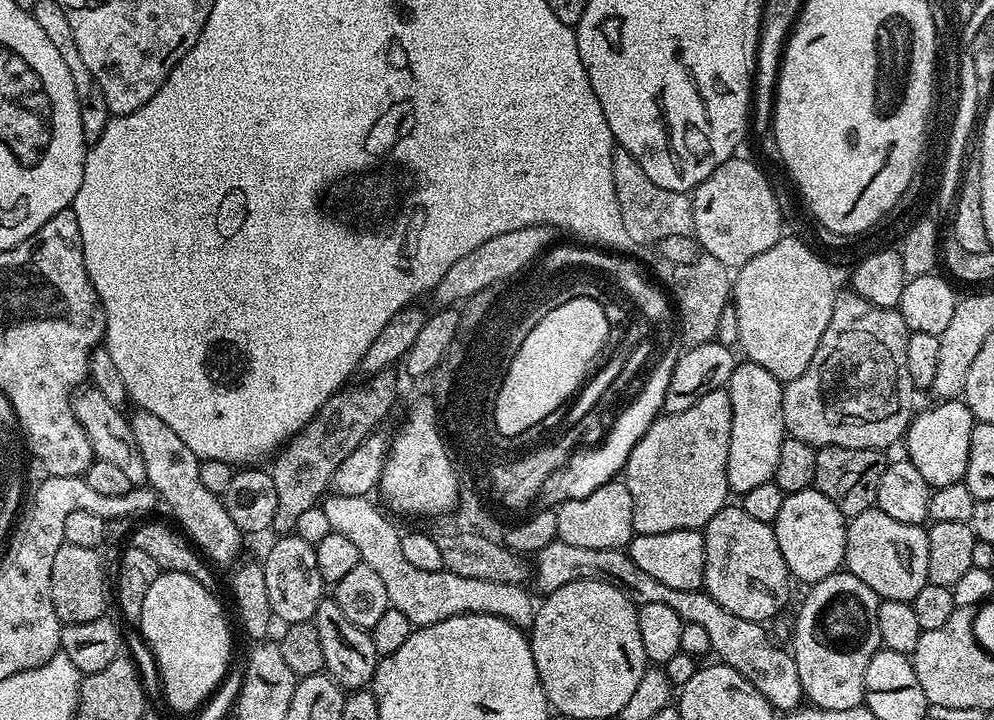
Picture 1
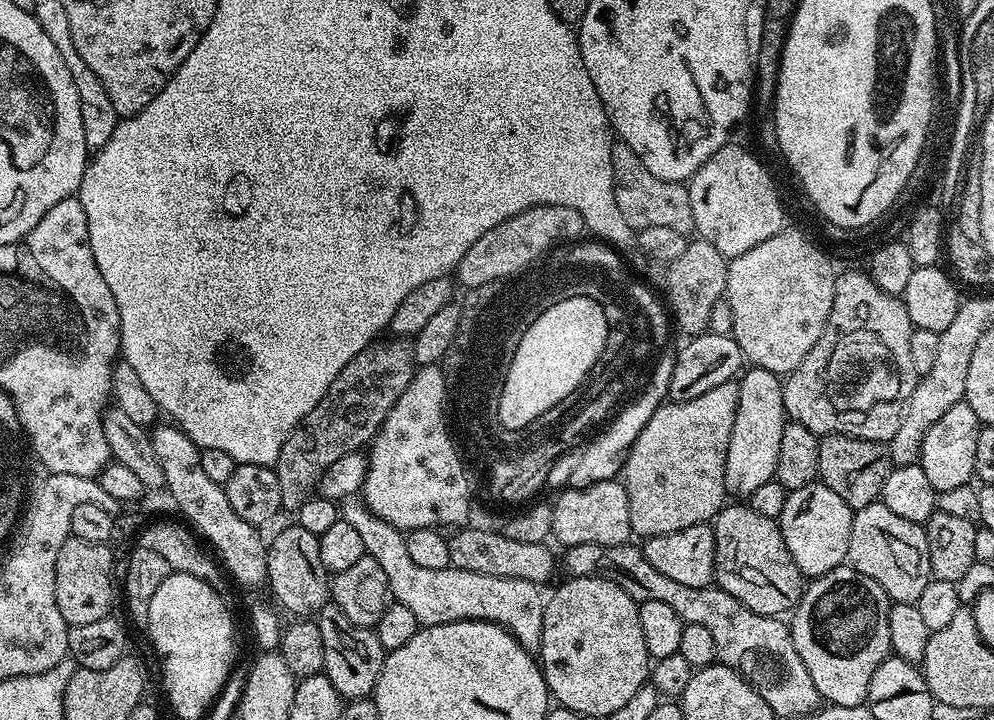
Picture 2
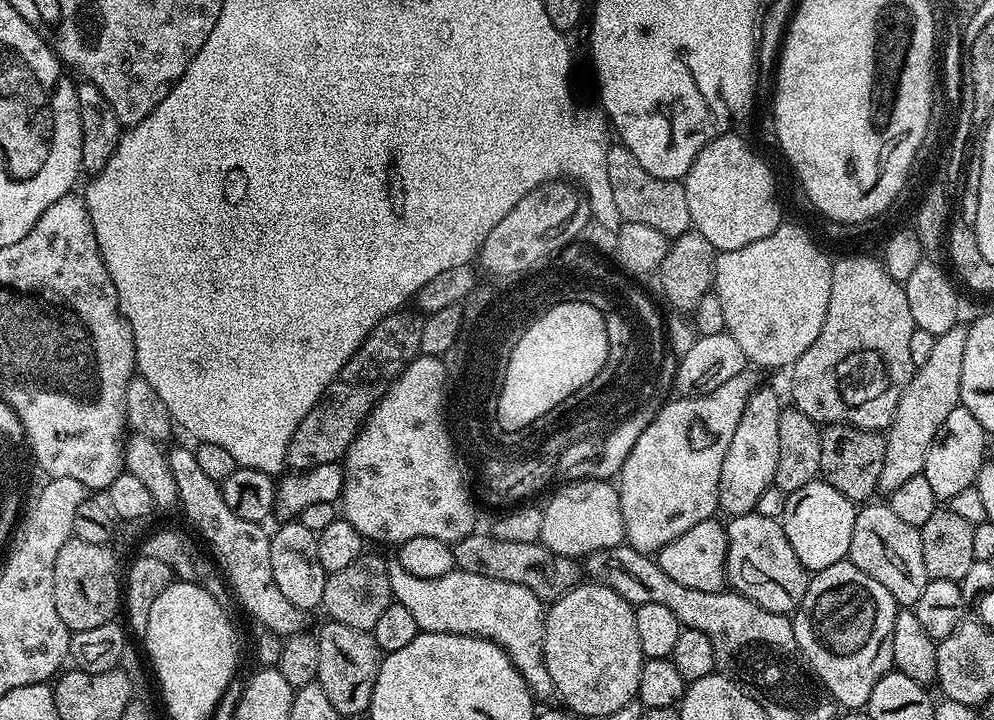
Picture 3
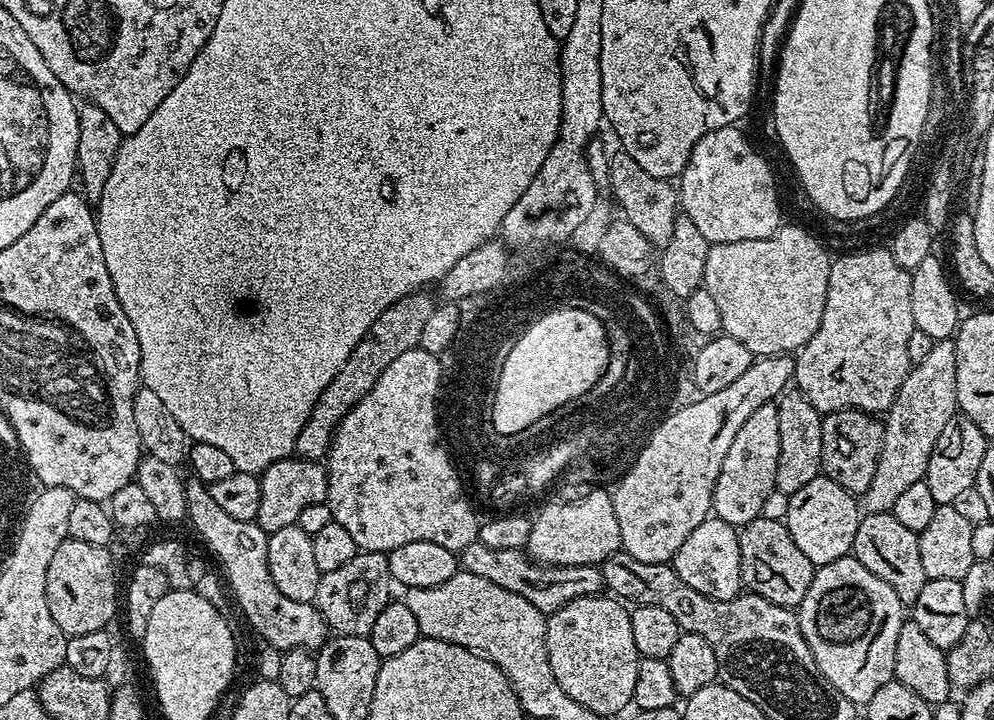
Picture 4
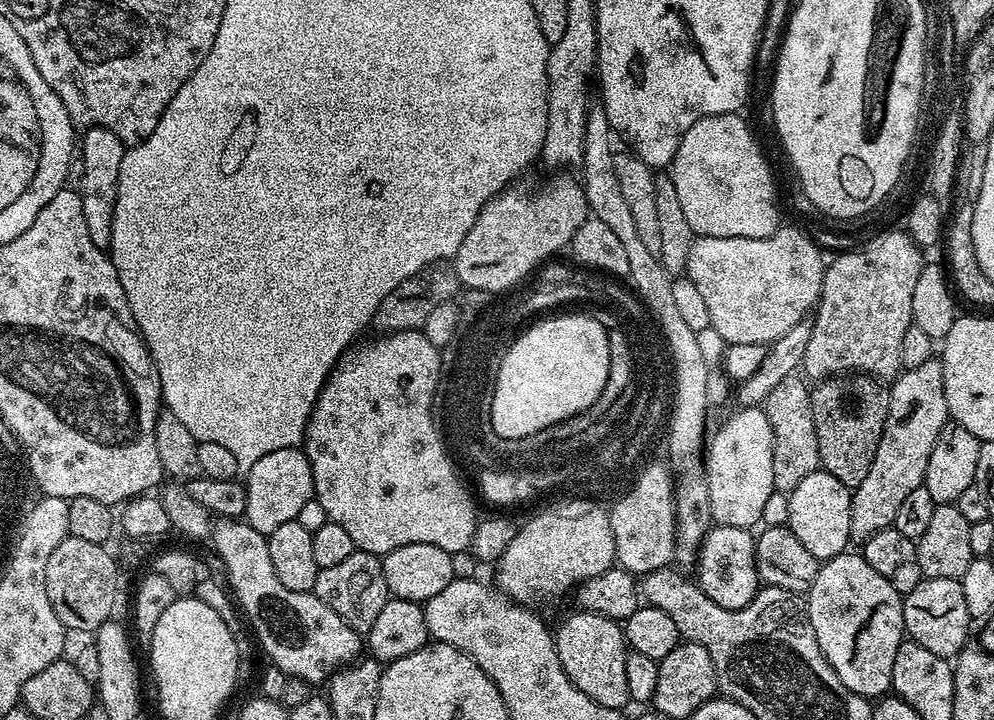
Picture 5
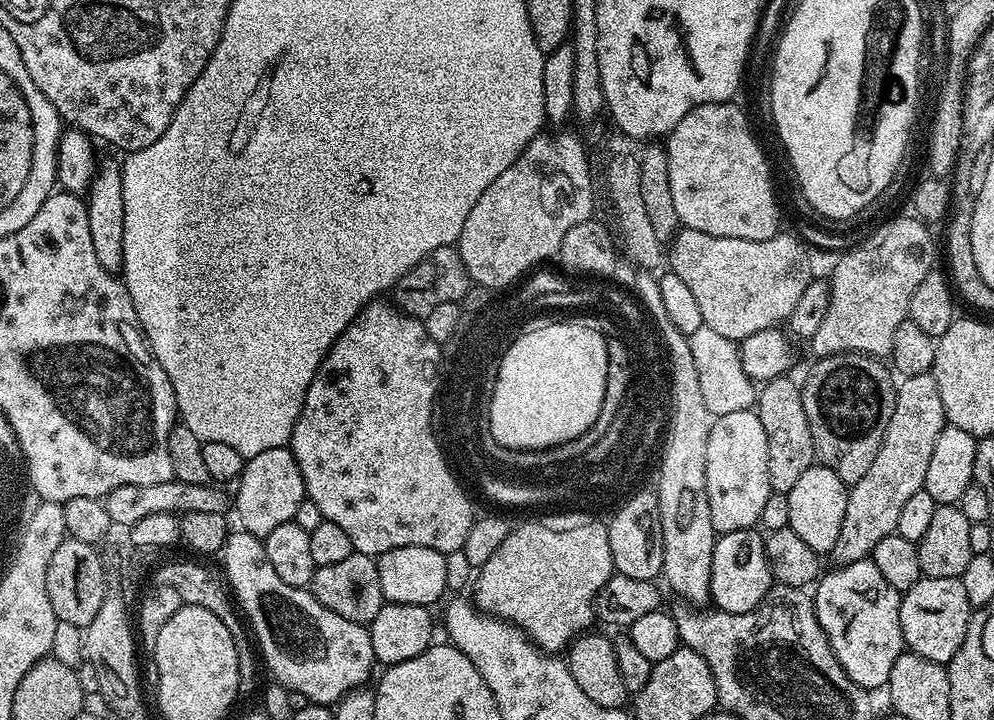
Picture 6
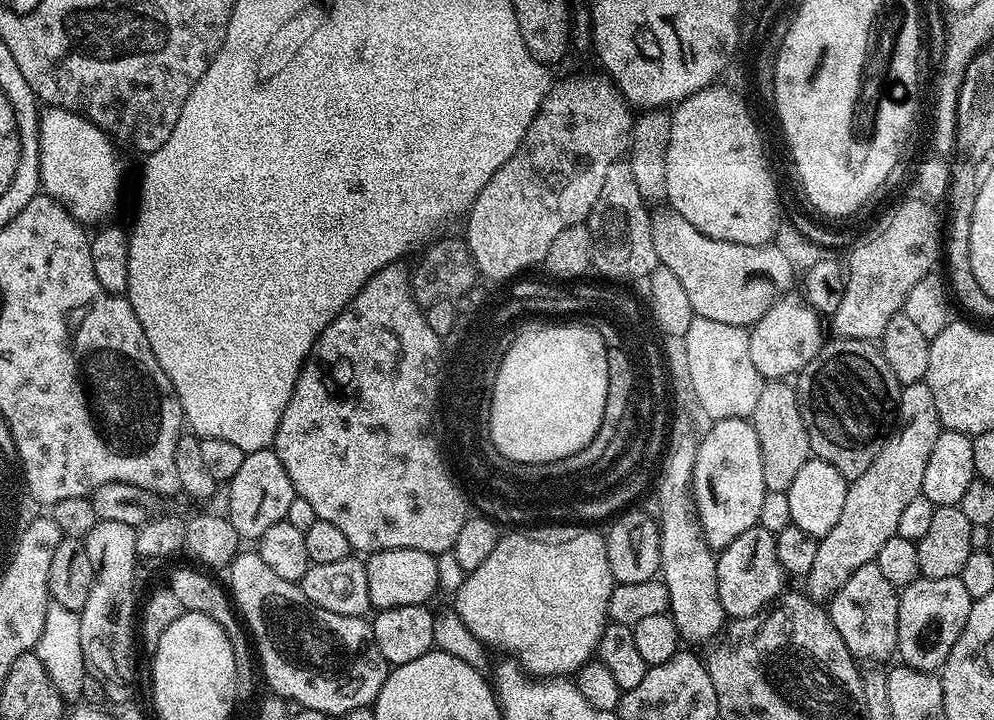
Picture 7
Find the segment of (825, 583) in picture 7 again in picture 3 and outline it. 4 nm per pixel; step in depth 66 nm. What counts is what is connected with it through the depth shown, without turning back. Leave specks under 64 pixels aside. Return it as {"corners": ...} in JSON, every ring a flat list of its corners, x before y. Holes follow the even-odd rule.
{"corners":[[957,326,936,337,930,358,918,365,910,386,898,398,898,410,892,423,886,429,886,462,882,466,879,491,890,494,910,478,921,475,926,462,926,450,934,442,942,422,950,410,961,407,960,387,962,386,962,354,966,354,964,339,968,337,967,327]]}

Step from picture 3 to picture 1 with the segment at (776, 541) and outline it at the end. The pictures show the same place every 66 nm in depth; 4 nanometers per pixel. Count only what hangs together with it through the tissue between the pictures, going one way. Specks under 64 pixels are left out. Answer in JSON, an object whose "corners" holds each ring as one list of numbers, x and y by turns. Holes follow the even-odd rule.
{"corners":[[726,506,704,525,704,586,726,610,757,622,768,622,788,600,790,573,782,550,778,550,776,529,746,514,742,506]]}

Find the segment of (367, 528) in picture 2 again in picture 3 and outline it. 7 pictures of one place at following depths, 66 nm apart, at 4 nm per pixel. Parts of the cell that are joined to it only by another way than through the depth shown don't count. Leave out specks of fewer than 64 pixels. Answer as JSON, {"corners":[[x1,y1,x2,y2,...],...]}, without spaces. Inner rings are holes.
{"corners":[[453,570,438,578,421,580,405,575,395,589,395,599,410,614,422,632,449,632,463,636,482,636,493,640,511,658,513,666,522,674,533,697,552,696,552,679,544,665,545,601,538,599,526,586,515,585,486,574]]}

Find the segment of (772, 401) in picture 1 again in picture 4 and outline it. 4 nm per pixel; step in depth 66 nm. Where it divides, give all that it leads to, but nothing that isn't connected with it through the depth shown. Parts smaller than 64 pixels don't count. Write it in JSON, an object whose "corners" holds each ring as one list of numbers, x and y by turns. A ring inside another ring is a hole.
{"corners":[[769,402,758,406,750,418,738,430,736,437,730,442,730,448,722,458,718,470,716,485,712,494,712,512,719,520,725,520,737,526,761,519,762,502,766,502,766,494,774,491,776,486,776,471,778,470,778,416,775,403]]}

